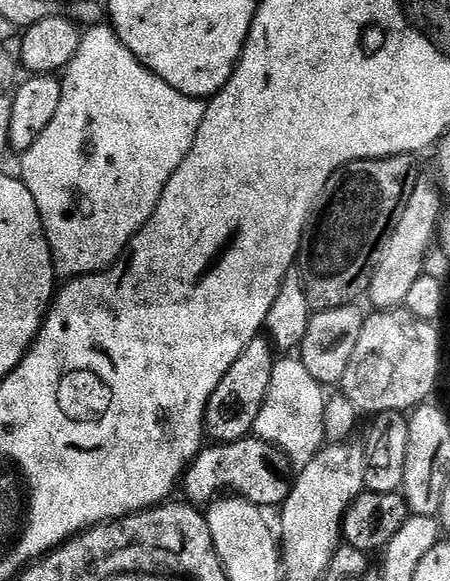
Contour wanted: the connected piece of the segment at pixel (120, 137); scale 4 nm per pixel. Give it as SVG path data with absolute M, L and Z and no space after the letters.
M106 24L94 26L90 31L87 29L83 33L80 48L76 48L76 56L72 56L72 60L61 75L61 80L62 91L60 92L60 105L56 107L56 116L52 116L48 128L44 128L44 132L40 132L40 140L36 140L36 144L32 144L32 148L21 151L22 171L20 171L20 177L28 188L28 192L32 192L32 200L36 200L36 208L40 212L40 220L44 224L46 239L52 252L55 275L59 279L69 280L83 278L86 274L100 274L102 271L110 269L126 253L126 246L133 240L134 234L140 232L140 228L144 228L144 224L150 219L152 212L156 212L156 204L160 204L164 184L168 184L168 180L172 180L172 172L176 172L176 168L180 168L180 164L184 164L184 156L188 156L188 152L192 148L192 140L196 140L196 132L204 120L206 102L201 98L184 96L180 92L176 92L176 88L164 84L164 80L160 80L160 76L156 76L148 68L144 68L136 60L136 56L132 56L132 52L128 52L128 48L124 48L122 41Z

